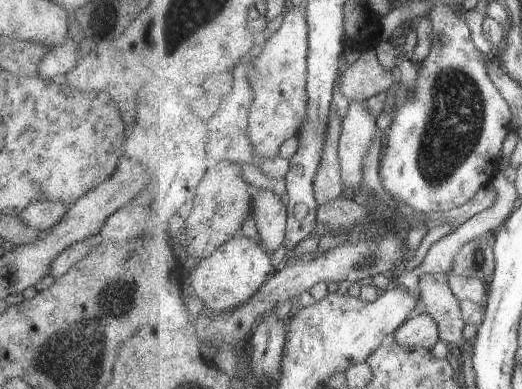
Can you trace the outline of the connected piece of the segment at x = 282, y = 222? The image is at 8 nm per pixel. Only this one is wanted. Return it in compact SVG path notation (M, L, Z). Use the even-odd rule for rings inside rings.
M255 189L253 192L253 215L265 249L275 251L284 245L288 222L288 205L273 190Z

